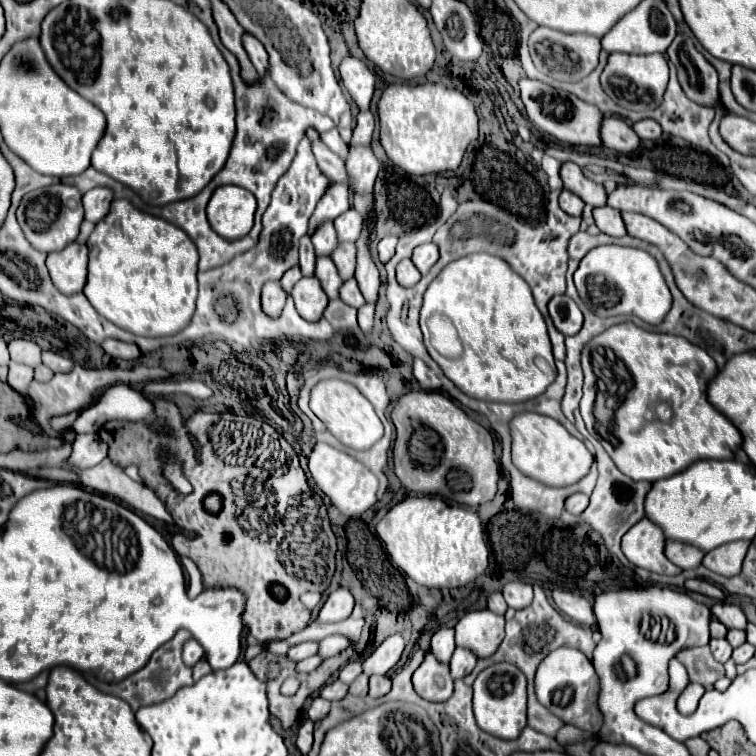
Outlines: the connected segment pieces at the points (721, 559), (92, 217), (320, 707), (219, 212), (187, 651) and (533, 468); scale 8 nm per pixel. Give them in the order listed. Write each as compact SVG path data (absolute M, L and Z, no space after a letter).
M732 541L732 543L720 545L714 551L708 551L704 555L702 565L718 575L734 577L742 569L742 561L746 557L748 545L750 545L748 541Z
M94 187L90 189L84 197L84 211L86 211L86 219L92 223L98 223L110 209L110 203L114 199L114 191L110 187Z
M316 697L316 699L312 699L312 705L308 709L308 717L312 721L320 721L328 715L328 711L330 711L330 701L326 701L322 697Z
M236 185L218 187L206 207L210 227L224 239L242 239L254 225L256 197Z
M188 639L186 645L182 647L182 657L184 657L184 663L188 667L192 667L196 661L200 661L202 655L204 655L204 649L198 645L196 639Z
M532 411L518 413L510 421L510 435L514 465L528 477L534 477L536 481L542 481L550 487L566 487L580 481L588 473L594 459L580 439L572 437L560 423L546 415L538 415Z

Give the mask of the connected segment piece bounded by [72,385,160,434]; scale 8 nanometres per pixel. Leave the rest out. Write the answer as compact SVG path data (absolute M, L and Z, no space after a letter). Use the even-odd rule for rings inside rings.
M114 385L106 389L96 403L84 409L72 425L77 433L97 432L106 421L148 421L154 429L158 429L158 417L150 411L150 401L130 389L128 385Z

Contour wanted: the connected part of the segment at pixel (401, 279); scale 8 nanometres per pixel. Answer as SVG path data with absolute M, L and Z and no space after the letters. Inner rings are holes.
M404 259L404 261L400 261L398 263L398 267L396 267L396 279L398 279L398 283L402 285L402 287L412 287L412 285L416 285L418 281L420 281L420 271L414 267L414 263L412 263L412 259Z

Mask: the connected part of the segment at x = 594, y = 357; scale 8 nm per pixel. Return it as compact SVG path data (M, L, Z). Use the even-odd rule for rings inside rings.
M634 323L612 325L588 341L582 351L584 397L580 409L594 409L598 373L604 373L606 365L612 369L614 363L622 363L626 399L616 409L610 429L620 445L608 453L626 477L654 483L684 471L700 459L734 459L734 451L742 445L742 435L706 399L706 387L718 373L718 367L702 347L678 335L644 331Z

